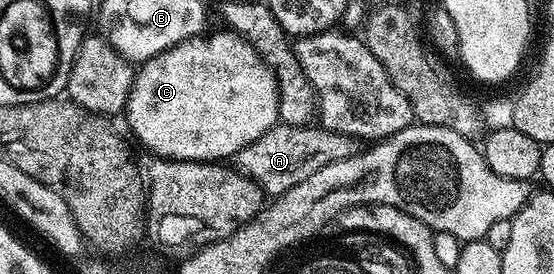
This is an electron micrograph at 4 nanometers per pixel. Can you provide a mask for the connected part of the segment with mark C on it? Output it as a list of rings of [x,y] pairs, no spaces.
[[[228,29],[220,30],[221,31],[215,32],[214,35],[206,34],[204,37],[183,41],[179,45],[175,45],[155,57],[146,59],[144,63],[140,64],[133,81],[133,89],[129,94],[129,106],[125,108],[123,115],[124,118],[129,118],[129,127],[133,130],[134,137],[137,138],[147,150],[154,151],[152,153],[154,156],[163,159],[180,159],[187,163],[225,161],[221,159],[232,160],[239,153],[239,149],[251,145],[251,141],[263,137],[263,133],[267,133],[267,129],[271,129],[278,123],[277,81],[274,79],[273,74],[269,72],[263,60],[257,56],[255,49],[251,49],[251,45],[246,39],[241,38],[240,35],[236,35],[235,32]]]

